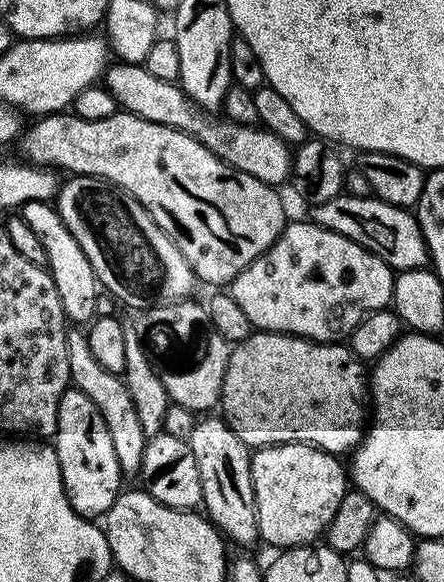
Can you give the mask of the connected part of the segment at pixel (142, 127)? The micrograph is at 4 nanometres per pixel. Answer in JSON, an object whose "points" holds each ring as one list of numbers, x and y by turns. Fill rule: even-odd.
{"points":[[125,110,101,121,85,121,73,113,56,113,36,118,32,123,35,124,24,130,17,143,26,162,34,163,36,167,67,171,71,175,94,175,132,195,151,214,153,221,157,221,173,245,181,249,181,257,189,261,200,284,230,285,249,264,275,244,289,222,287,211,275,192,278,190,272,184,262,183,257,177,249,177,249,173,233,169,205,149,201,141,169,125,145,121]]}

